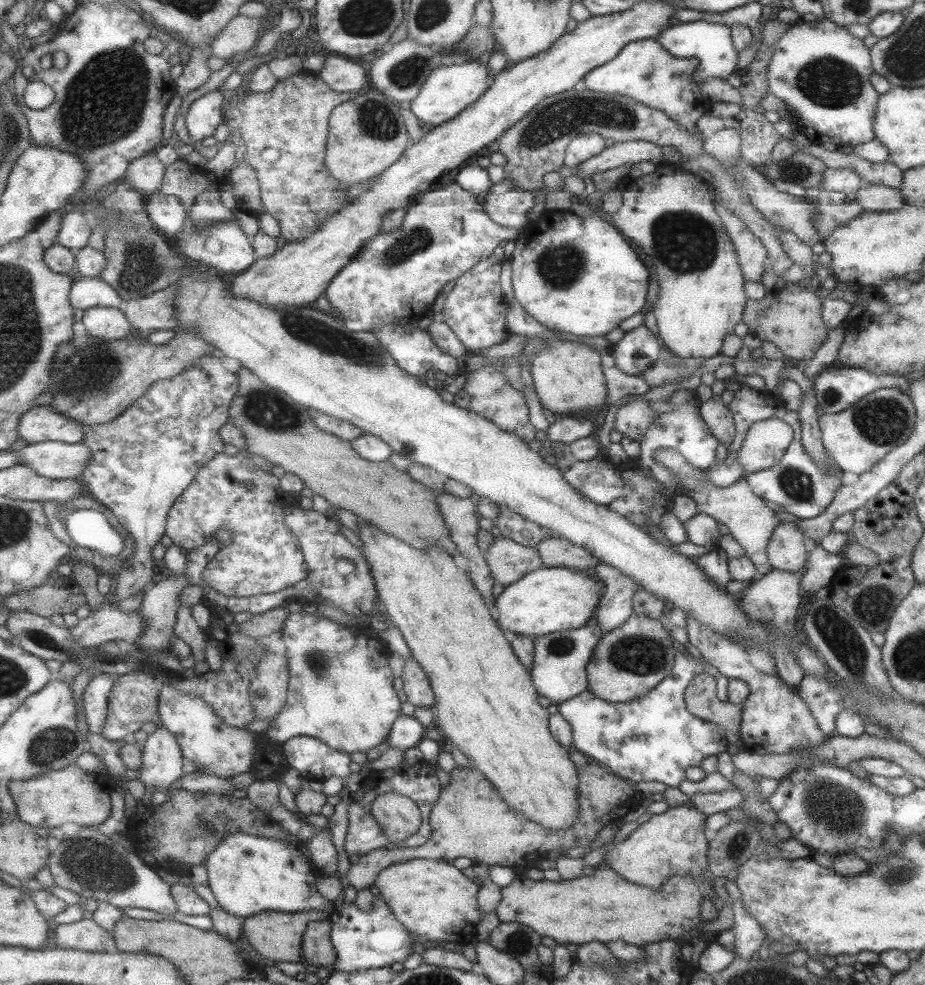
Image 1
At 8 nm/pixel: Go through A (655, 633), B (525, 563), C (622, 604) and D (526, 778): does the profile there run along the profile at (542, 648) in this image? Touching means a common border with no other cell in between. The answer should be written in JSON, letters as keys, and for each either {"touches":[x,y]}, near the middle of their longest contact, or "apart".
{"A":{"touches":[588,661]},"B":"apart","C":{"touches":[597,623]},"D":{"touches":[532,682]}}

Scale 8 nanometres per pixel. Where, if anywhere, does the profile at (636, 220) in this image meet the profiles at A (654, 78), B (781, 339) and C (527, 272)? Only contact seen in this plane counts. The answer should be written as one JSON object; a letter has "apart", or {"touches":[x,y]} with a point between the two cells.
{"A":"apart","B":{"touches":[743,308]},"C":{"touches":[618,230]}}

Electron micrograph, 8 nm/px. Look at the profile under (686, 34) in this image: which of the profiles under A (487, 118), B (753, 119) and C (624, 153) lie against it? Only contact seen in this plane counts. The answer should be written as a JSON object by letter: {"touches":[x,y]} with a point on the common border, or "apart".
{"A":{"touches":[662,29]},"B":"apart","C":"apart"}

